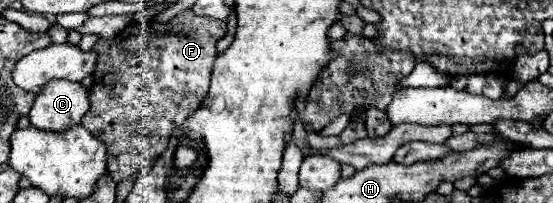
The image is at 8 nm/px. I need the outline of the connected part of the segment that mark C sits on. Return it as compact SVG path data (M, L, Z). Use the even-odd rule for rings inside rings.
M50 79L34 99L28 113L30 123L44 131L64 131L80 123L88 111L88 89L80 83L68 83L66 79Z

